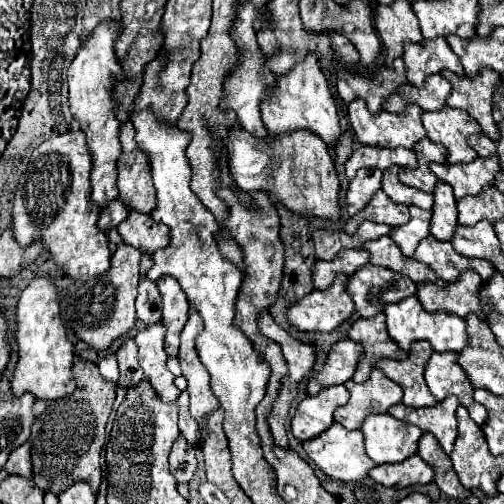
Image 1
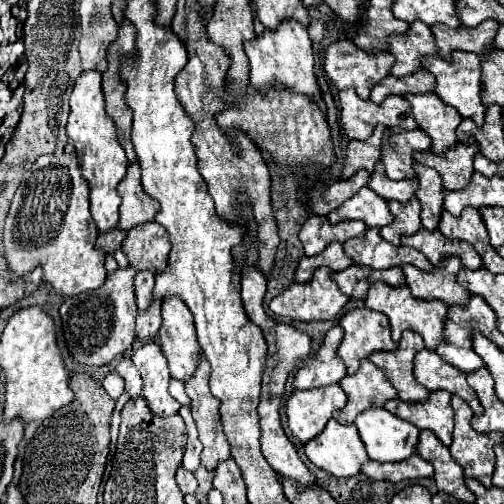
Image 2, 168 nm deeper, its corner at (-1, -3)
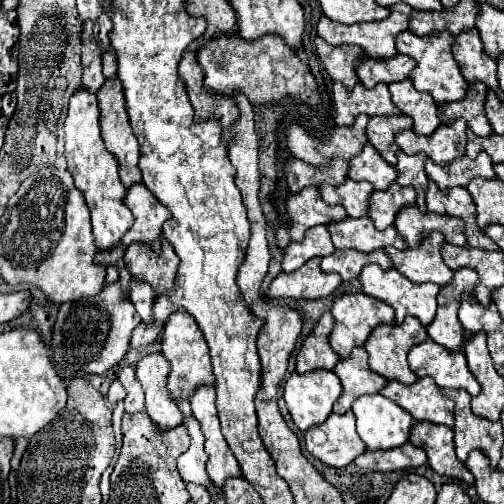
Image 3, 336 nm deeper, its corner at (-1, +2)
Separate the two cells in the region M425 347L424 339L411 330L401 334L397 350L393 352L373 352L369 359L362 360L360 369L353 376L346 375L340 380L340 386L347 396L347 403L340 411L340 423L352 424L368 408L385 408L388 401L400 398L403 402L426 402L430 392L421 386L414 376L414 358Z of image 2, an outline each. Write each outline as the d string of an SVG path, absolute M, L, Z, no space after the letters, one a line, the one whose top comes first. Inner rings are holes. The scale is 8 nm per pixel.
M407 330L401 334L397 350L370 354L371 362L385 370L390 384L396 389L397 397L403 402L426 402L431 394L414 376L414 358L424 347L424 339L420 334Z
M370 359L362 360L360 369L356 371L356 374L353 374L353 376L346 375L346 377L340 380L339 384L347 396L346 406L339 410L340 423L344 425L354 423L356 418L359 417L364 410L368 410L368 408L385 408L388 401L397 398L396 389L390 384L385 370L378 368Z

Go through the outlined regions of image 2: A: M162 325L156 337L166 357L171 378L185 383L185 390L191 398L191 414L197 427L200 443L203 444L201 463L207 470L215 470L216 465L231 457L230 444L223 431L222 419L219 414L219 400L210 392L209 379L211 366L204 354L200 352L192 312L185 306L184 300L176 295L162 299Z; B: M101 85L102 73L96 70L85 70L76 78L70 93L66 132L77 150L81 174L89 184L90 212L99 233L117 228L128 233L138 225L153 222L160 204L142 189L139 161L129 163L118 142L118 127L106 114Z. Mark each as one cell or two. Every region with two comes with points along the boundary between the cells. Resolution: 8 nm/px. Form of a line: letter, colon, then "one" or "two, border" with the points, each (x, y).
A: two, border (199, 351), (196, 367), (185, 382)
B: two, border (129, 163), (123, 177), (116, 186), (120, 197), (117, 227)

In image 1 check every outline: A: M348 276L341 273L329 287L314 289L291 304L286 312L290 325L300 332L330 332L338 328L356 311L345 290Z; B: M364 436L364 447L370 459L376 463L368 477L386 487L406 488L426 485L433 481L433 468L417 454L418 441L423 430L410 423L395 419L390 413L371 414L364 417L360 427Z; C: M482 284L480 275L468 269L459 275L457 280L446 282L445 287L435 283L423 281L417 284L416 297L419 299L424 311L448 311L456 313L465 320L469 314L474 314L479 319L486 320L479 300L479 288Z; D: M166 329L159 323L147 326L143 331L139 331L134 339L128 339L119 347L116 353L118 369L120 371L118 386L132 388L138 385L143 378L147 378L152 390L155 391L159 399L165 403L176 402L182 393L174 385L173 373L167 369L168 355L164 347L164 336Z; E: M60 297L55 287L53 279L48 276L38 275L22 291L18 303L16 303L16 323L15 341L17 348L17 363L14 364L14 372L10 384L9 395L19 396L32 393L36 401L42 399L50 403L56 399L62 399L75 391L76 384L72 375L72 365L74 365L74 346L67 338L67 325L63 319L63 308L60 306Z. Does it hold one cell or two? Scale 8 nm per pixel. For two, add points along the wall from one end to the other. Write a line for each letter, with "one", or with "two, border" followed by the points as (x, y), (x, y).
A: one
B: two, border (416, 454), (411, 454), (399, 462), (376, 465)
C: one
D: two, border (134, 339), (137, 348), (136, 359), (145, 377)
E: one

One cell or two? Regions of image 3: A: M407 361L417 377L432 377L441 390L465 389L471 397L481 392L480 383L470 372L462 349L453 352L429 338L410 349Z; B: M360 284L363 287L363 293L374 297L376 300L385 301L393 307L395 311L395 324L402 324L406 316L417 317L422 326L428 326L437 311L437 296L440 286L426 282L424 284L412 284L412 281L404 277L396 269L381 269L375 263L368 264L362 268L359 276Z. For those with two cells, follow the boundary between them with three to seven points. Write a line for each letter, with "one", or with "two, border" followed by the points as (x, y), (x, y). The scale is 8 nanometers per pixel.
A: one
B: one

